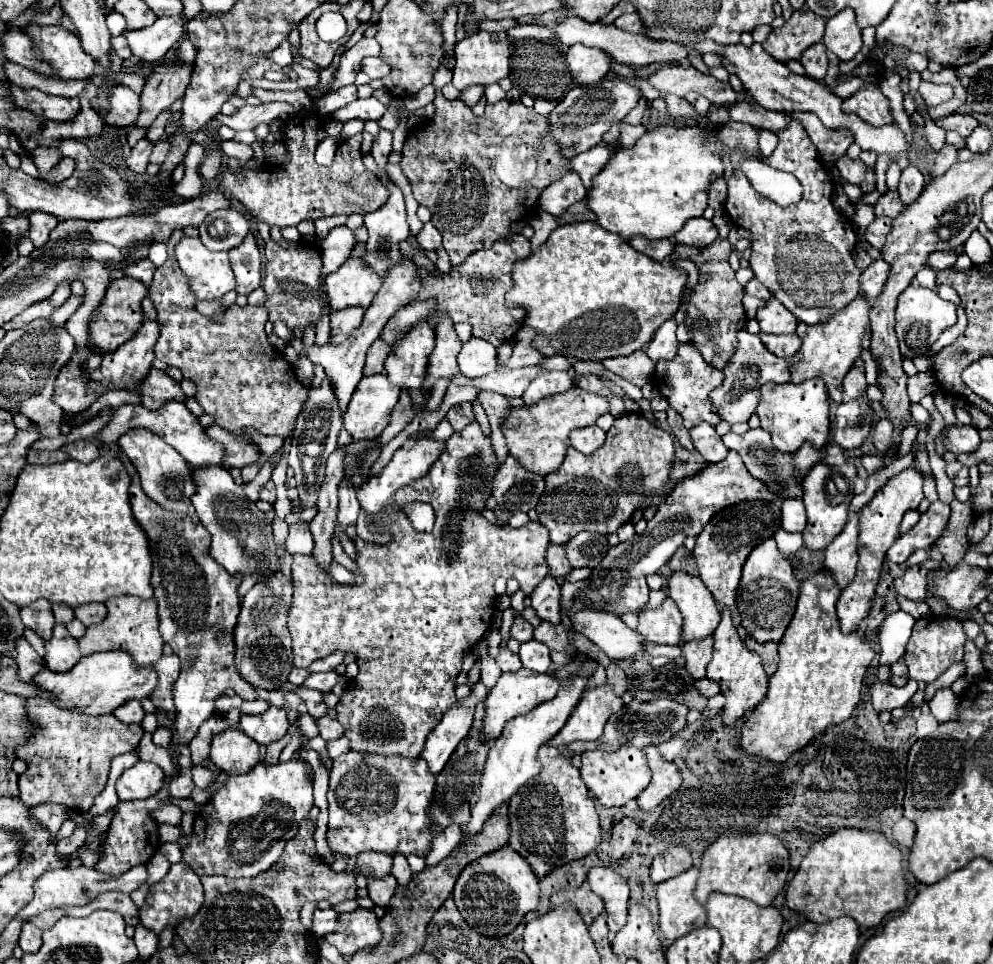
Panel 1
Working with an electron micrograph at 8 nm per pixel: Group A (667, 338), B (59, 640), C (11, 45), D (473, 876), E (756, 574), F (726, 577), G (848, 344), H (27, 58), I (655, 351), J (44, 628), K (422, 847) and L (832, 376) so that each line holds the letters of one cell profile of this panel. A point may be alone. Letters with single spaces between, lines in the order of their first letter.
A I
B
C H
D
E
F
G L
J
K

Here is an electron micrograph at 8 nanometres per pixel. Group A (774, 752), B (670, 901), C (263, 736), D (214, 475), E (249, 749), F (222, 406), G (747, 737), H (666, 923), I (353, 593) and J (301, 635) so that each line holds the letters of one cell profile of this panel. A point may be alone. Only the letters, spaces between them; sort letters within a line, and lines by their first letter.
A G
B H
C
D
E
F
I J

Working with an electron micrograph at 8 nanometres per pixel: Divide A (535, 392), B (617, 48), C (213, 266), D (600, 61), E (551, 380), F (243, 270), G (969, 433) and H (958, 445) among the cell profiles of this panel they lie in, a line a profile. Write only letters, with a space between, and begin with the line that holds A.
A E
B
C
D
F
G H

